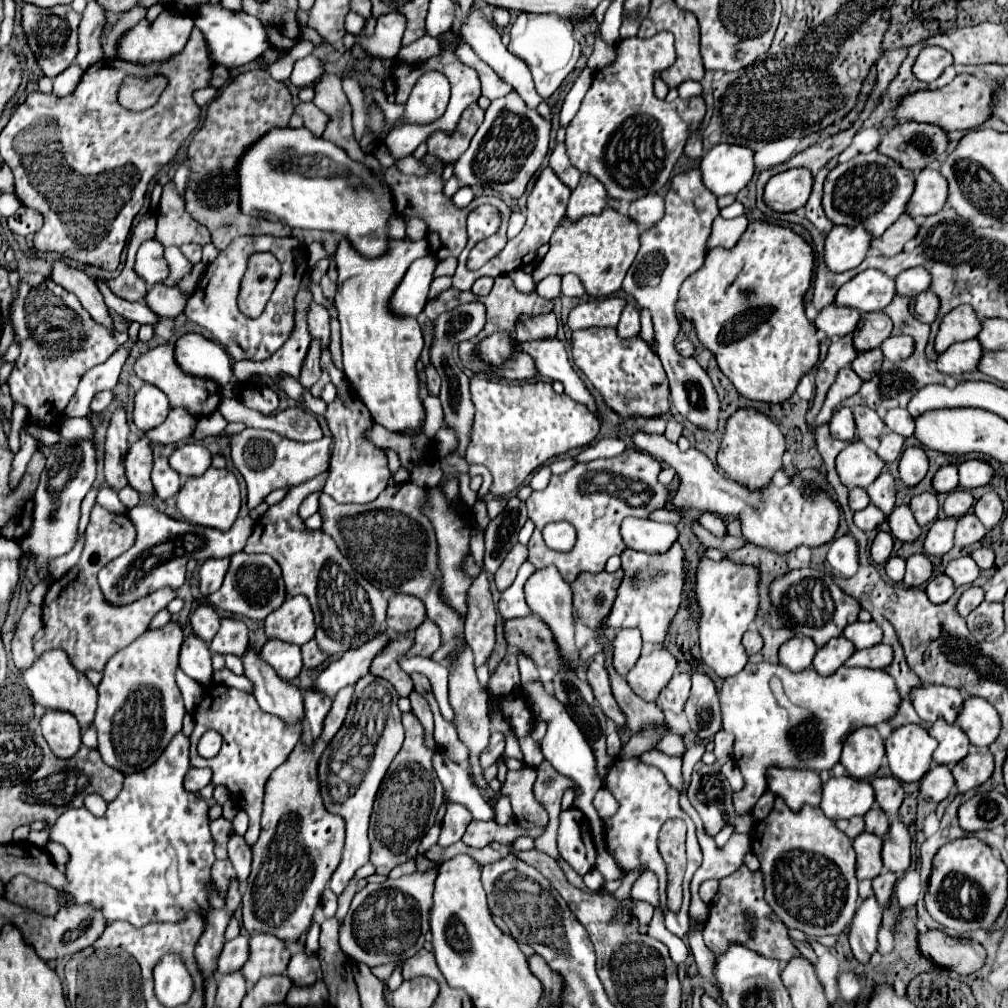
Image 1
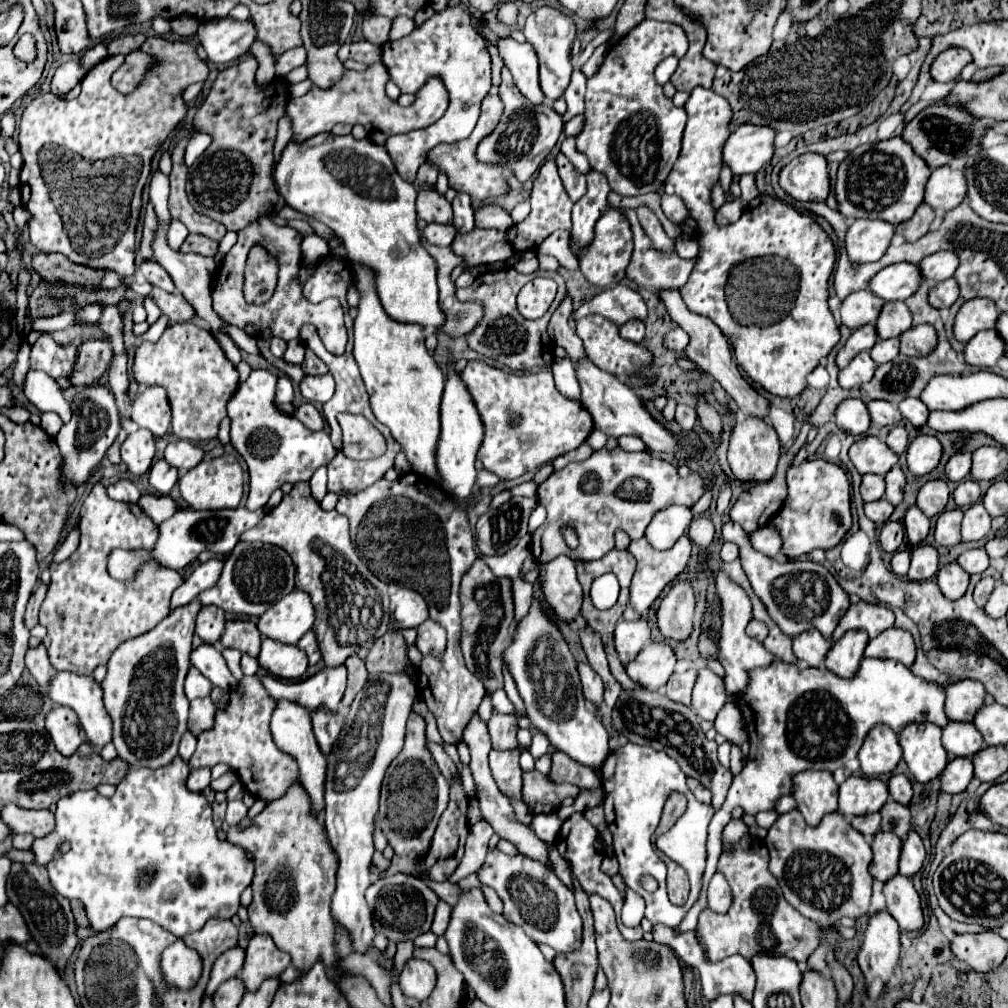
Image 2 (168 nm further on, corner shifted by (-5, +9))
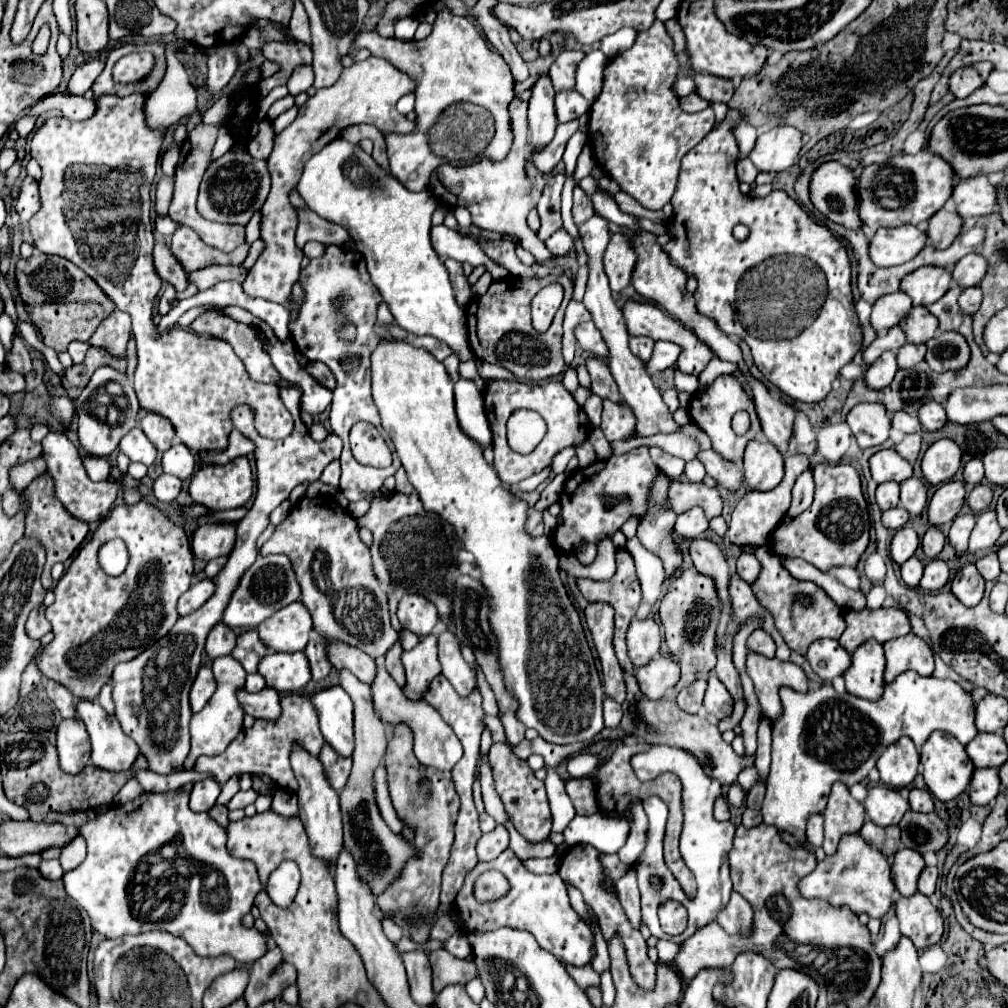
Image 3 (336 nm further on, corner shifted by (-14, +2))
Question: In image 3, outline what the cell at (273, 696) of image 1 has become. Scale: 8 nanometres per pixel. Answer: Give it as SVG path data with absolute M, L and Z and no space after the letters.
M298 741L292 743L292 753L290 753L290 765L292 771L300 783L298 789L298 817L302 819L310 845L316 857L330 861L332 865L336 863L336 855L340 853L342 847L342 817L340 817L340 803L338 803L338 793L332 789L324 775L324 767L316 755L310 755Z

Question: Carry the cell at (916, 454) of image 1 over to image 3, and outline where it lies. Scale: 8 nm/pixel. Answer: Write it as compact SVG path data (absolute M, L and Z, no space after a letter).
M938 439L932 443L924 457L922 457L922 473L924 479L932 485L942 485L944 481L952 479L960 467L962 451L950 439Z

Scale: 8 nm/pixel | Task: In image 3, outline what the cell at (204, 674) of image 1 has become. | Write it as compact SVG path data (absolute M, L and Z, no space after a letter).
M244 687L236 691L242 709L254 719L276 719L280 715L280 695L272 687L264 687L258 693L248 693Z

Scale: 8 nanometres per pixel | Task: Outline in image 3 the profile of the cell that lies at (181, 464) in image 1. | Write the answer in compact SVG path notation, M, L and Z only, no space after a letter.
M176 441L164 455L162 455L162 469L164 473L176 475L180 479L188 479L192 477L196 467L194 455L190 453L188 447L184 447L180 441Z

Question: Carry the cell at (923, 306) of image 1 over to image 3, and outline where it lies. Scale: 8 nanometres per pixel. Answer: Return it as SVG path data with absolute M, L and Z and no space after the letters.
M966 287L966 289L962 289L962 293L958 297L958 307L966 315L974 315L980 307L980 299L982 299L982 291L978 287Z

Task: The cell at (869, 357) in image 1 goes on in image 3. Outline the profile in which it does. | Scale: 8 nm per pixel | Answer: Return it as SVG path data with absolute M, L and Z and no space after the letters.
M906 343L906 345L900 347L898 353L896 353L898 367L900 367L900 369L910 369L910 367L914 367L916 363L920 363L920 361L924 359L924 353L926 353L926 347L924 347L924 345L910 345L910 343Z

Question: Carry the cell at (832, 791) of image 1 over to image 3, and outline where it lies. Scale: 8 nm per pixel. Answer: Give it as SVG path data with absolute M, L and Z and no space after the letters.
M884 785L870 787L864 799L866 819L880 827L896 825L908 809L908 801L896 789L888 789Z

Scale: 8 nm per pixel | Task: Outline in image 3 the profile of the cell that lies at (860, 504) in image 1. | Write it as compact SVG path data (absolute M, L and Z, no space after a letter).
M880 483L876 489L876 503L882 511L898 507L900 499L900 485L898 483Z

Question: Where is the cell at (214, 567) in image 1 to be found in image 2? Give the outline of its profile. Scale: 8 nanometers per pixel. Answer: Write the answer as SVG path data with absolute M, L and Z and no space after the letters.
M207 560L201 566L197 566L193 570L193 574L173 592L171 598L171 608L179 608L189 604L193 598L197 598L199 592L213 588L213 584L217 584L219 576L223 570L223 562L221 560Z

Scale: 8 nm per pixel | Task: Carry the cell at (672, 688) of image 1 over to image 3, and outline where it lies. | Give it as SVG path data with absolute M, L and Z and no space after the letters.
M698 679L694 683L690 683L688 687L684 687L678 693L678 707L684 709L686 713L698 713L702 707L702 699L704 699L704 691L706 691L706 681Z

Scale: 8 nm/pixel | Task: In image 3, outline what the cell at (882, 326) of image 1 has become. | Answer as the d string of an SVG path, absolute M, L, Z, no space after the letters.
M912 307L906 315L906 319L900 323L904 335L906 335L906 341L908 343L926 343L928 339L932 339L936 335L936 327L938 327L938 321L936 317L932 317L928 313L926 307Z

